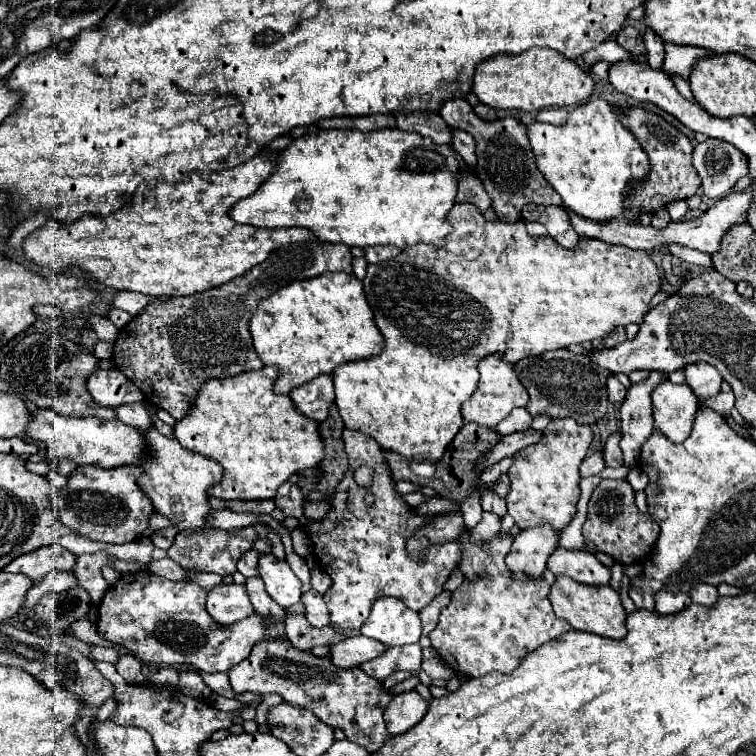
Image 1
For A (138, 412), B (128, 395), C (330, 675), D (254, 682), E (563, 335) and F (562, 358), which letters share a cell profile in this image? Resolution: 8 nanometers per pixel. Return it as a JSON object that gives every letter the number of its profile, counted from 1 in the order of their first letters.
{"A":1,"B":2,"C":3,"D":3,"E":4,"F":5}

